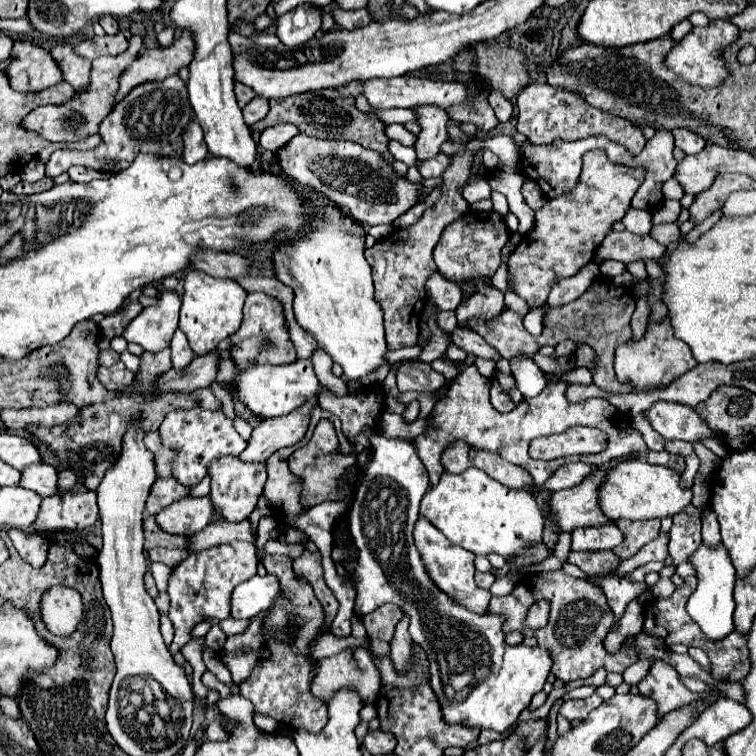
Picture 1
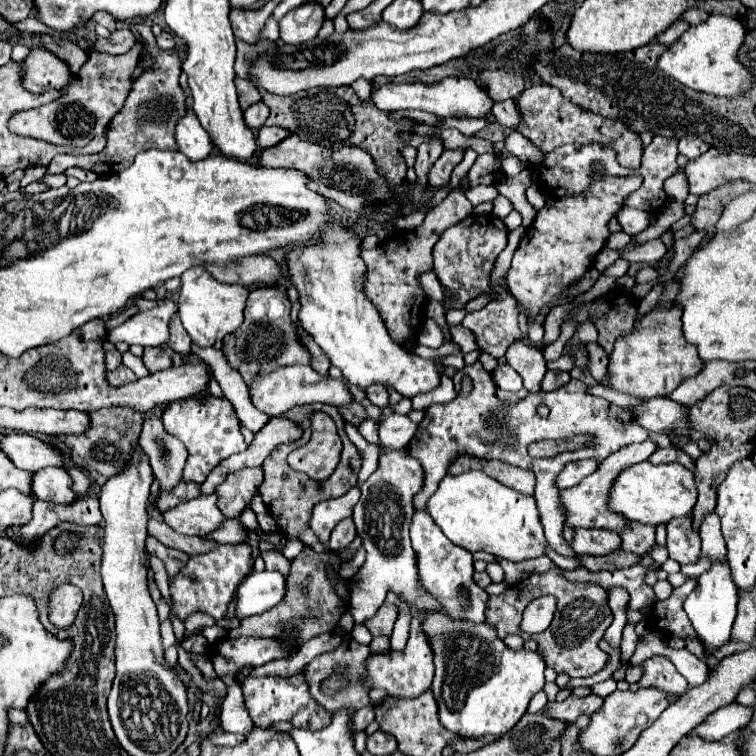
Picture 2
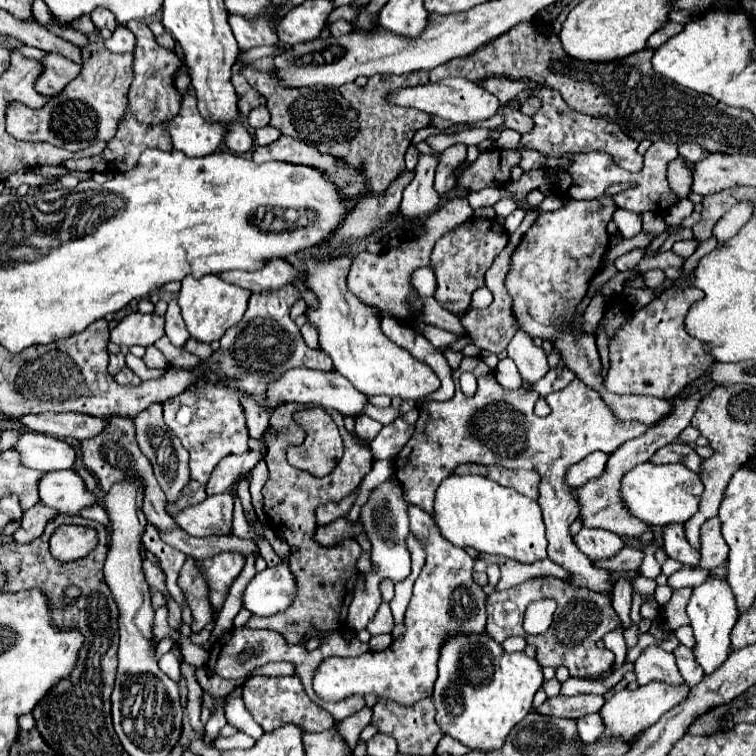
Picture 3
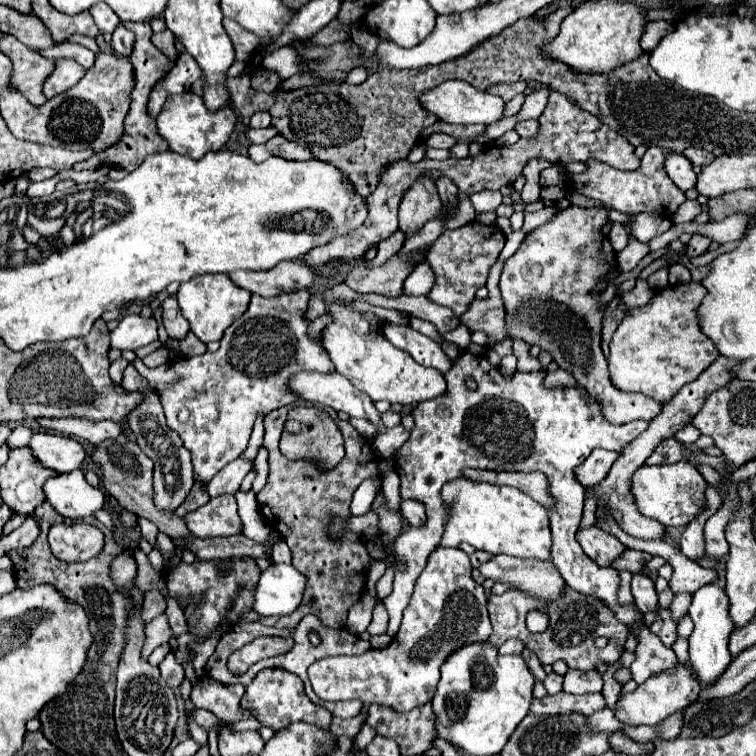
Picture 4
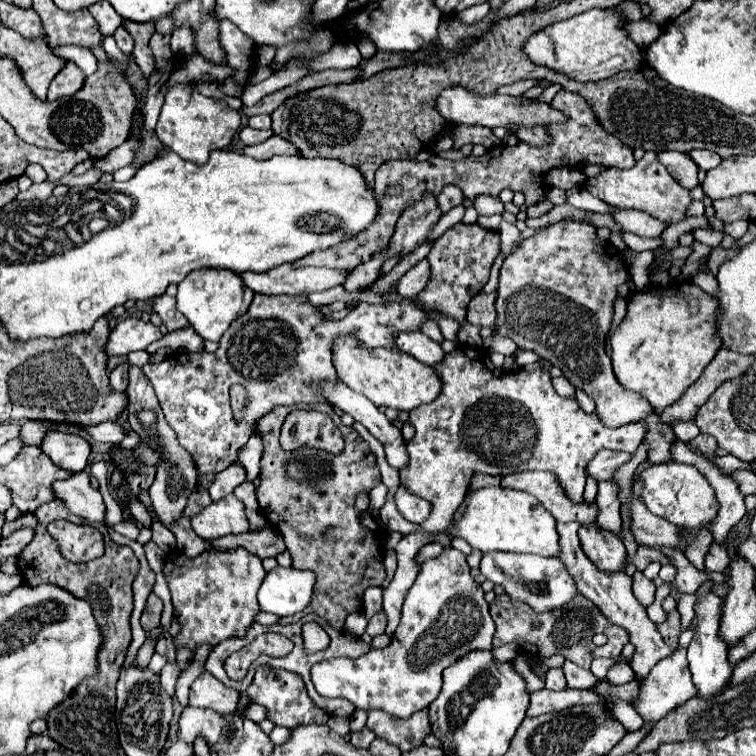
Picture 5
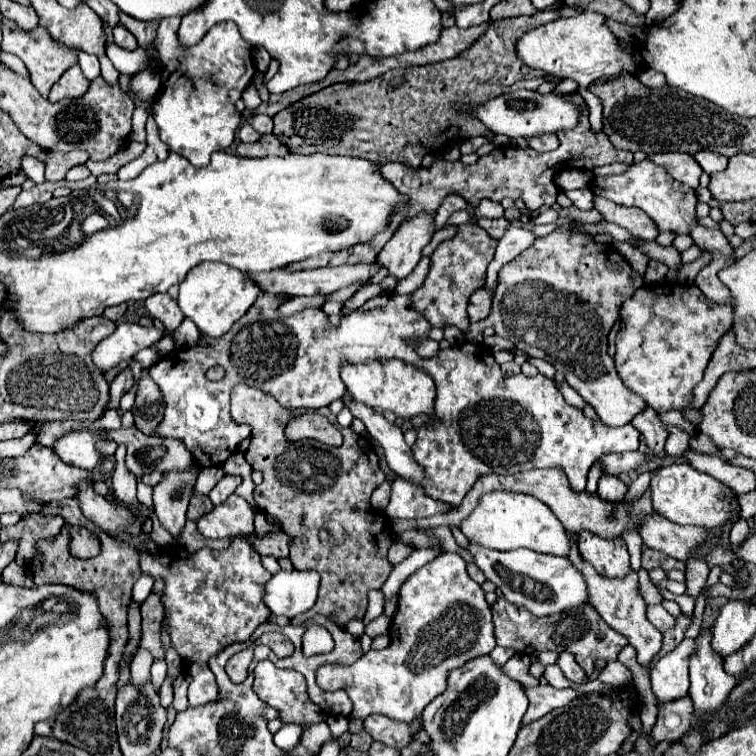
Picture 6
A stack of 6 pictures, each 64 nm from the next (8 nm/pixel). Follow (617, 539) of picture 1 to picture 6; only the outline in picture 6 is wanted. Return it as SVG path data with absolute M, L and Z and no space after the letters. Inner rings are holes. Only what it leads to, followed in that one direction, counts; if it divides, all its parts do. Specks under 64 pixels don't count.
M592 532L578 538L578 552L600 576L624 578L632 572L624 540L600 540Z

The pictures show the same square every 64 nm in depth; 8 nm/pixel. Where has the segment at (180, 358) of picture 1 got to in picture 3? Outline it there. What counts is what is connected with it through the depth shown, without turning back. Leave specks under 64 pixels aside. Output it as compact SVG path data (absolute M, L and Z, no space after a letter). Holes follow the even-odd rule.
M175 299L168 302L168 310L166 310L164 320L166 320L164 330L166 330L166 336L170 338L170 342L174 346L184 346L184 342L190 338L190 334L186 330L186 324L184 324L184 320L180 316L180 306L178 306Z

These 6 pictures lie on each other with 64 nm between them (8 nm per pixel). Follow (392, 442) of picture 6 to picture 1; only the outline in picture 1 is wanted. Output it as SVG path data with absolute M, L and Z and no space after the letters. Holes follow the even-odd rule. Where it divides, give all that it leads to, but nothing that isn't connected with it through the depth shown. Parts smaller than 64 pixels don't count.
M296 360L294 364L284 366L250 366L246 370L240 370L236 386L240 390L240 400L244 400L252 412L262 414L264 418L290 414L310 398L318 398L322 392L328 392L328 388L318 382L310 360Z

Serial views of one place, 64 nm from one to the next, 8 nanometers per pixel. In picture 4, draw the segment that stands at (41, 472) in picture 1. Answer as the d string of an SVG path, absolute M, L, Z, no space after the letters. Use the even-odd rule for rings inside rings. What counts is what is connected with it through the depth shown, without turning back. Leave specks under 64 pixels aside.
M68 472L44 484L46 500L66 518L94 516L104 506L104 492L86 482L84 472Z

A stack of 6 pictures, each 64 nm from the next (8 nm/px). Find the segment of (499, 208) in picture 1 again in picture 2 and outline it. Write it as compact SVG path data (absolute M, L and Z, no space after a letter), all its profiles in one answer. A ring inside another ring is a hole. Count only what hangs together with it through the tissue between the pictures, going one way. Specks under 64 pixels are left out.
M499 195L493 202L492 214L500 219L504 219L512 210L513 206L511 202L502 195Z

